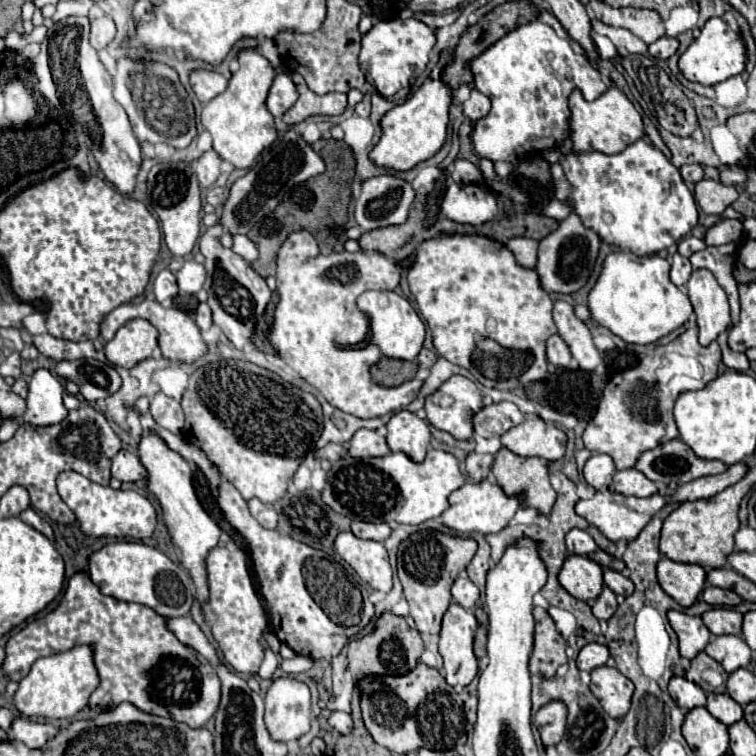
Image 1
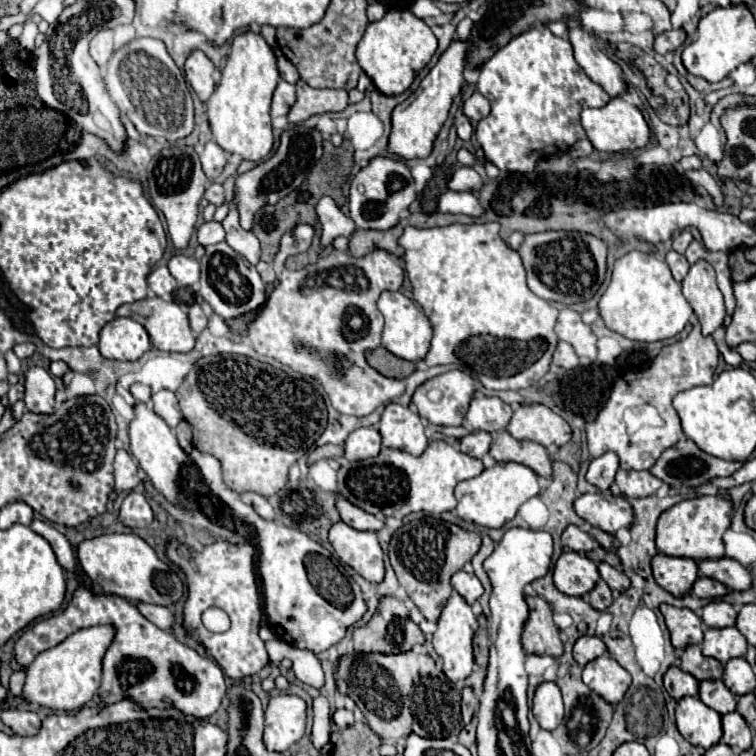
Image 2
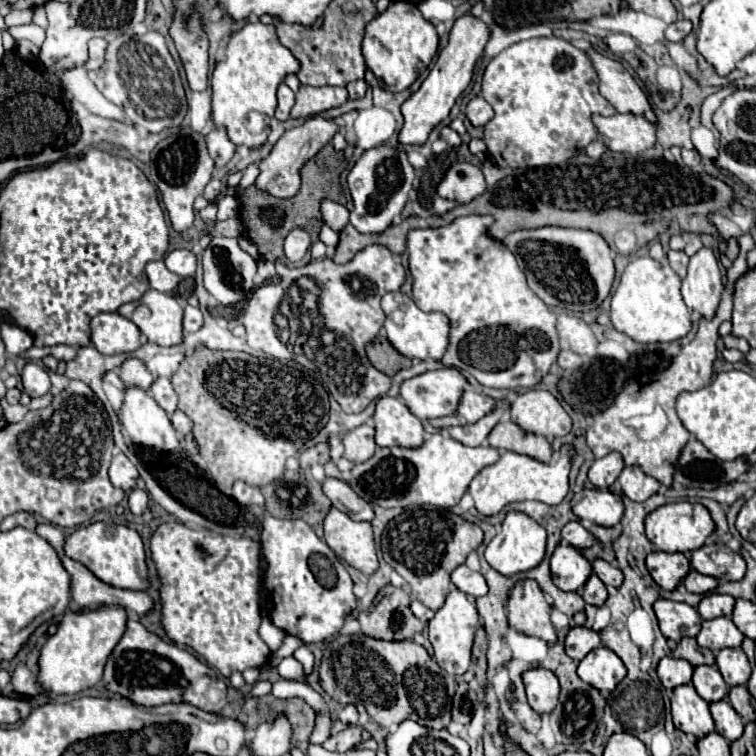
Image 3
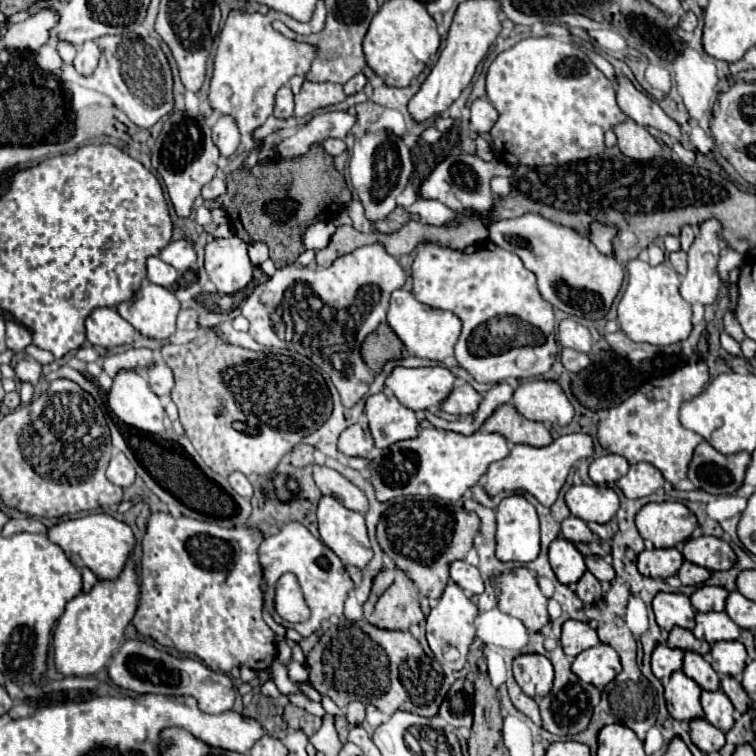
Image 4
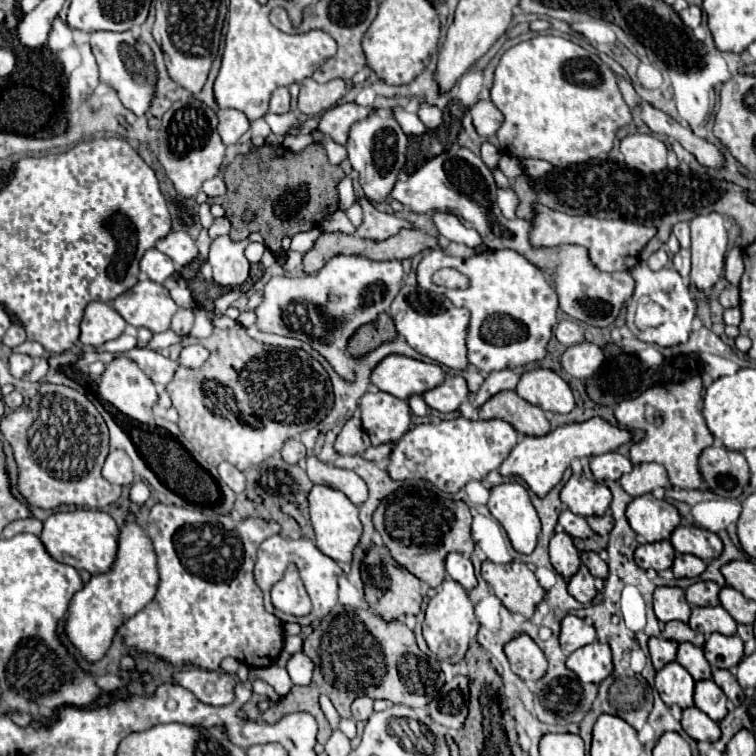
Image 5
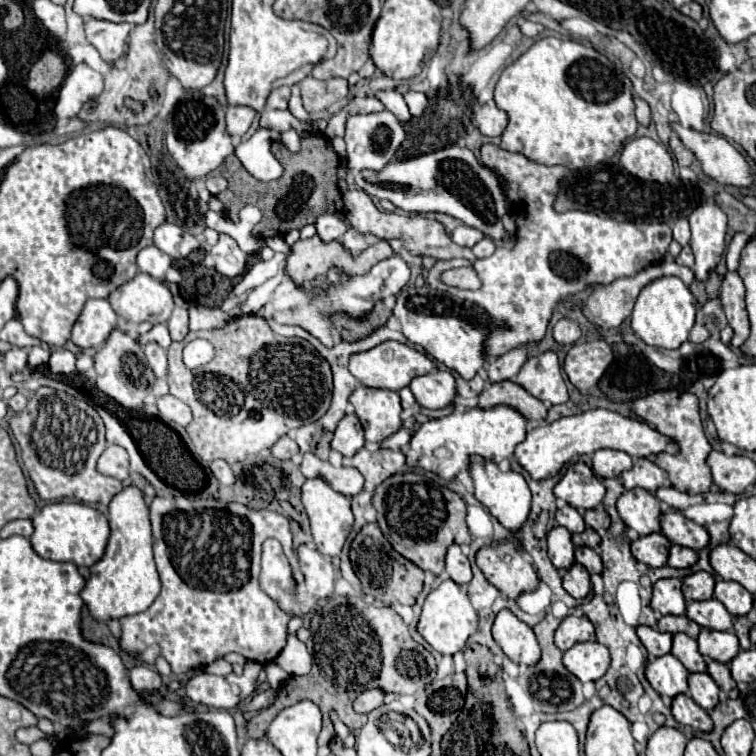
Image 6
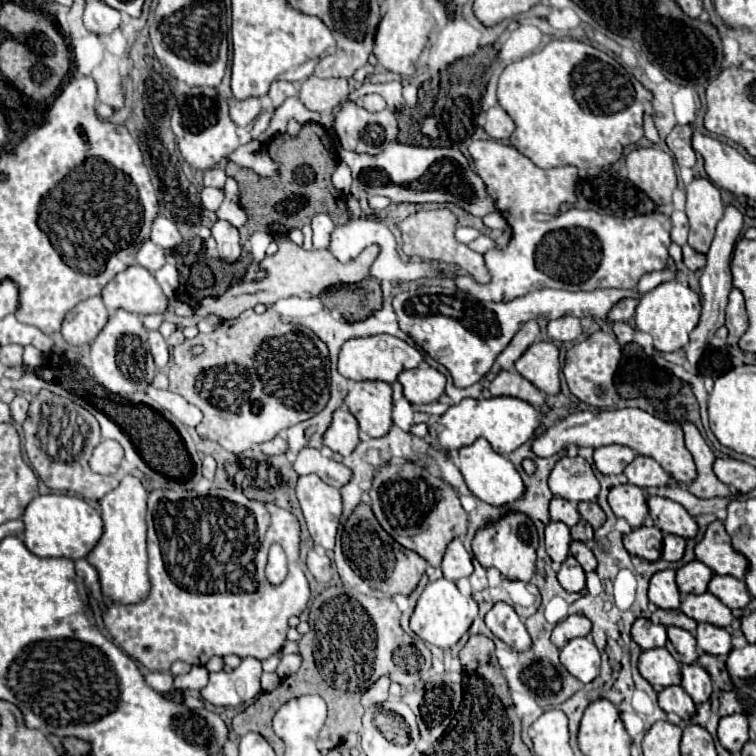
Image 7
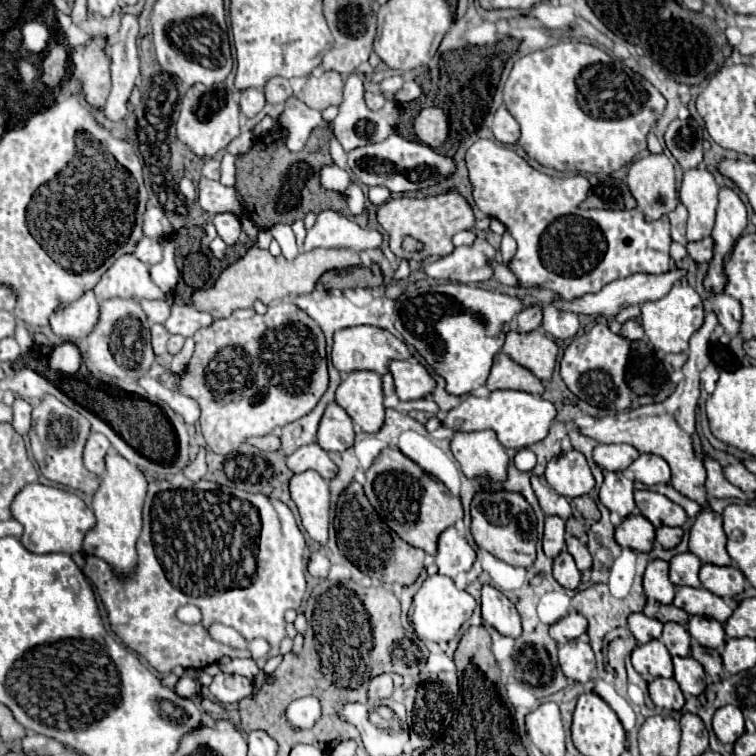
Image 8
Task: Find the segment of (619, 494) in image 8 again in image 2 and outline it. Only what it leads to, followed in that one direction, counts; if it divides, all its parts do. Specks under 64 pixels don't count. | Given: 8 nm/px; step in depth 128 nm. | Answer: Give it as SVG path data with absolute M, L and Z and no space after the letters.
M714 494L714 496L700 496L692 500L682 500L666 514L658 518L656 528L656 546L658 552L666 556L678 556L678 558L692 558L692 560L718 560L724 558L724 532L730 528L730 514L732 514L732 500Z

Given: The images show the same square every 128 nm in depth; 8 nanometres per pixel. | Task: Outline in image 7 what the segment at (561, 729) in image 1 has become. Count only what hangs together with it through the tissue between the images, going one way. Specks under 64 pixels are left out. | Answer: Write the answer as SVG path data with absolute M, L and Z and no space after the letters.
M504 602L494 604L494 608L486 614L486 626L492 630L496 638L500 638L516 652L526 652L532 646L532 638L524 622L520 620L520 616L514 612L510 604Z

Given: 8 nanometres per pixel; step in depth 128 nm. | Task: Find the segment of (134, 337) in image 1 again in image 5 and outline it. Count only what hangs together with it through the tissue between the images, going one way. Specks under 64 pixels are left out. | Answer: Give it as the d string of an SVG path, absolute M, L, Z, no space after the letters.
M90 302L82 320L80 342L94 348L118 338L126 328L126 320L106 302Z

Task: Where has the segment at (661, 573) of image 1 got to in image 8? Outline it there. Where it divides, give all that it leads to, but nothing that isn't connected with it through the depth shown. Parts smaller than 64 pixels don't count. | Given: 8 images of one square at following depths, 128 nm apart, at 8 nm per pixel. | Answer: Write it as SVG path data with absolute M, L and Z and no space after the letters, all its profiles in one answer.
M632 514L624 518L624 522L616 528L616 542L622 548L630 548L634 552L650 552L654 546L656 528L642 514Z

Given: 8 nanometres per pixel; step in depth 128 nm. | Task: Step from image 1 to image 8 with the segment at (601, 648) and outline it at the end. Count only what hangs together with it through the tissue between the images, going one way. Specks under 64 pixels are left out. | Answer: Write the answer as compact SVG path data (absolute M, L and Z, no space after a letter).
M570 612L568 616L564 616L562 620L558 620L556 624L550 626L550 636L558 644L566 644L568 640L574 640L574 638L582 636L586 630L588 630L586 618L578 612Z

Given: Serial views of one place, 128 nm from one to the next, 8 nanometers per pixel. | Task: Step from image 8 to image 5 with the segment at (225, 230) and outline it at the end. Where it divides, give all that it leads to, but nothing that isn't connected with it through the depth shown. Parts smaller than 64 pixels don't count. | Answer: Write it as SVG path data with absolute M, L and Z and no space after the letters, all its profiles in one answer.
M252 233L246 240L234 242L230 236L218 236L210 244L208 262L214 270L214 282L224 288L238 288L246 282L250 272L250 262L244 256L244 250L250 242L261 242L264 239L258 233Z

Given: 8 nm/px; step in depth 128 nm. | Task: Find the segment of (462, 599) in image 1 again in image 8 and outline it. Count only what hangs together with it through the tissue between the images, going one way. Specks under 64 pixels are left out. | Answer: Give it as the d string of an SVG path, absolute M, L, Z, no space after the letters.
M454 526L442 532L442 538L438 542L438 554L436 554L436 564L440 568L440 574L454 578L460 572L468 572L474 560L476 560L476 552L456 532Z

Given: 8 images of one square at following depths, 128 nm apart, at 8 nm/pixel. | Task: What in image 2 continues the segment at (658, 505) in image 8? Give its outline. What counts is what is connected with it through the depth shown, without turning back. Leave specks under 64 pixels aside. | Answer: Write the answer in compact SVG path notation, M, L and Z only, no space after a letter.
M720 558L720 560L702 560L698 562L698 570L702 576L708 576L712 580L722 582L728 590L744 592L752 586L752 574L736 560L732 558Z

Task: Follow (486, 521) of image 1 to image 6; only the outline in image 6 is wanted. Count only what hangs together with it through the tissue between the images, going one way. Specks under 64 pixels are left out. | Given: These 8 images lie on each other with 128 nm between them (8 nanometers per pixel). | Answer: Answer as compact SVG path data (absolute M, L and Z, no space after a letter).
M596 408L596 410L576 414L576 416L560 418L546 426L532 428L526 434L524 442L520 442L514 448L514 458L532 476L532 480L540 482L540 480L546 480L546 478L558 474L562 470L562 466L568 464L576 454L594 454L600 448L622 450L622 452L630 454L632 458L644 458L644 456L652 456L658 452L678 450L678 446L674 446L672 438L658 434L646 422L640 422L636 418L624 418L618 412Z

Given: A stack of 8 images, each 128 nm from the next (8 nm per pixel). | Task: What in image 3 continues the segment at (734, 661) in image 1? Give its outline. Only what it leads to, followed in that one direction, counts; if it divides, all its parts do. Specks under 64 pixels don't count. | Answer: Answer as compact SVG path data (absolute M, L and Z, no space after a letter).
M714 618L702 622L702 630L696 640L702 648L708 648L716 654L722 648L740 648L744 634L734 626L730 618Z

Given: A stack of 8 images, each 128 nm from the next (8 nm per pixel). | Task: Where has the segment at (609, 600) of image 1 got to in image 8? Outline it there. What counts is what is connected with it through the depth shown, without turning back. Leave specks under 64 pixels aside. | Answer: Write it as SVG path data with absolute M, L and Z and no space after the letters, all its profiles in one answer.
M562 550L562 554L554 560L554 578L566 590L576 590L580 584L582 574L566 550Z

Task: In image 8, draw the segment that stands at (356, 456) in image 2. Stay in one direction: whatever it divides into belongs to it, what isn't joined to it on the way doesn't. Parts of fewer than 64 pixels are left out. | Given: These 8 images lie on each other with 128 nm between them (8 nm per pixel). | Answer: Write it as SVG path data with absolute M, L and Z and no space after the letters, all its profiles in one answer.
M332 402L326 408L326 414L322 416L320 428L318 428L318 444L326 452L344 452L354 444L354 426L350 416L340 408L336 402Z

